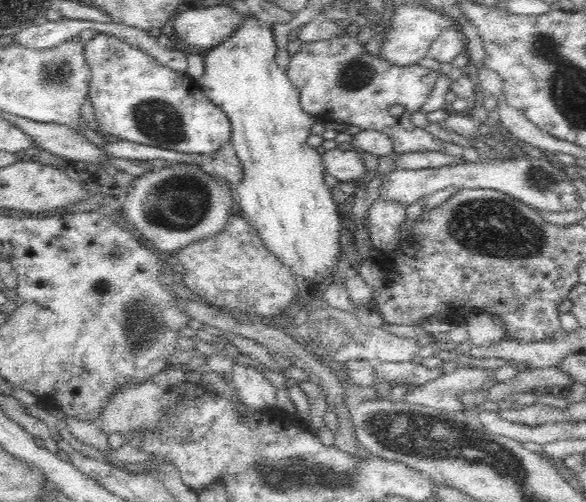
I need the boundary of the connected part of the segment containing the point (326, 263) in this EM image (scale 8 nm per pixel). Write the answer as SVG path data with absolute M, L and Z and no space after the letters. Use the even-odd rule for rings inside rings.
M247 16L237 31L234 31L225 41L217 44L213 49L204 52L204 73L197 80L197 83L201 91L209 97L209 100L215 106L225 112L225 115L229 118L229 122L231 122L231 132L233 133L231 133L230 145L233 146L233 150L235 150L235 154L237 154L237 158L243 167L243 174L245 174L243 181L234 189L235 193L239 196L240 206L242 207L245 218L256 229L257 235L261 238L265 248L273 256L277 257L297 279L302 280L304 285L311 287L315 291L318 285L322 285L323 287L322 282L331 277L331 273L336 270L336 266L338 265L338 257L341 251L339 233L342 216L339 212L339 206L333 202L330 189L325 185L322 156L317 153L316 149L313 149L307 144L307 139L311 134L313 125L319 124L320 120L317 117L308 115L301 108L299 90L290 82L286 70L281 69L276 64L276 51L277 42L275 41L273 30L261 24L261 21L256 16Z

